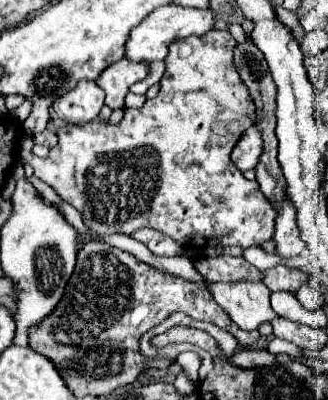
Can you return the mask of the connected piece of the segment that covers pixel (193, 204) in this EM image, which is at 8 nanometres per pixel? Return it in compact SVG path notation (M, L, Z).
M213 28L209 30L207 34L203 36L189 36L185 40L179 40L179 42L173 42L171 44L171 50L169 50L169 56L165 58L165 76L161 78L161 90L159 94L153 98L153 100L147 100L143 108L125 108L125 116L123 120L115 126L115 124L109 124L109 122L101 122L101 120L93 120L91 124L83 124L83 126L71 126L71 124L65 124L65 126L59 126L57 128L57 136L59 136L59 144L55 148L49 150L47 158L37 158L35 154L31 154L31 146L29 146L29 136L21 142L21 158L23 158L23 164L31 166L33 168L33 174L43 180L45 184L49 184L57 196L71 204L73 208L77 208L83 216L83 222L85 226L97 234L97 236L109 236L109 234L131 234L139 228L153 228L153 230L159 230L167 236L171 236L175 242L179 242L181 246L189 246L189 248L201 248L201 246L241 246L241 248L251 248L251 246L259 246L261 242L273 238L275 234L275 210L269 206L269 202L263 198L263 192L259 190L257 182L253 180L247 180L243 176L243 172L239 172L235 168L235 164L231 162L229 158L229 152L233 150L233 146L237 144L237 140L241 138L241 134L255 124L255 104L251 102L251 96L247 94L247 86L243 86L241 78L239 78L239 72L235 70L235 64L233 64L233 50L235 50L237 42L235 38L229 34L229 30L219 30L219 28Z

